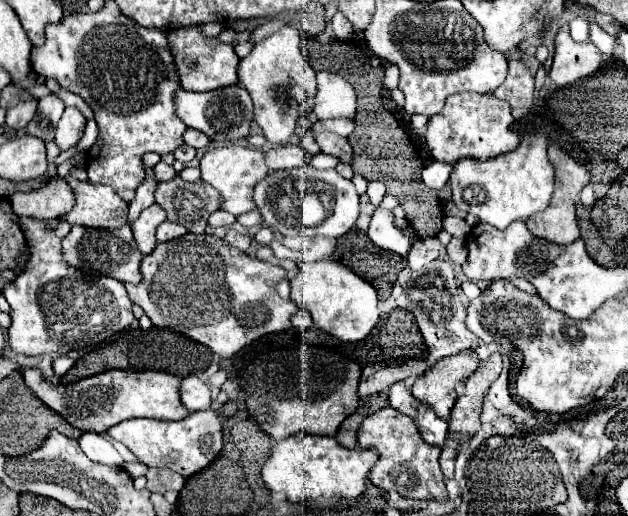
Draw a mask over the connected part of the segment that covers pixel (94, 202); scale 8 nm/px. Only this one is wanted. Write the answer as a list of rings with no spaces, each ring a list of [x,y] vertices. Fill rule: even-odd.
[[[72,176],[68,180],[74,188],[76,204],[70,214],[62,216],[64,220],[88,228],[120,228],[128,224],[128,204],[110,186],[80,182]]]

